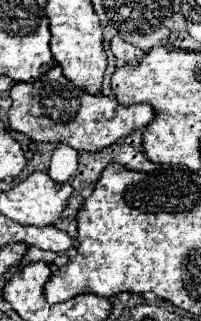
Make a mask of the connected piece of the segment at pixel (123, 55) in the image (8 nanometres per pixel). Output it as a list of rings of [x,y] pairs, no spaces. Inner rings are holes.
[[[114,36],[112,38],[110,50],[112,50],[112,54],[116,56],[116,60],[120,64],[130,64],[130,66],[136,66],[138,64],[138,50],[132,44],[124,42],[120,36]]]

